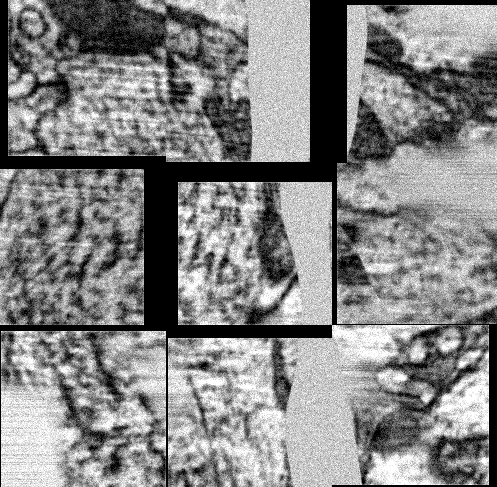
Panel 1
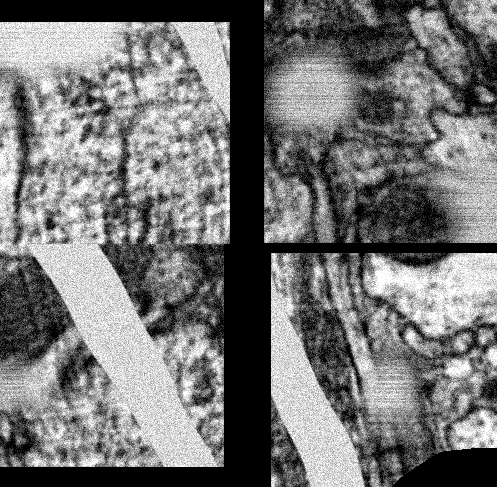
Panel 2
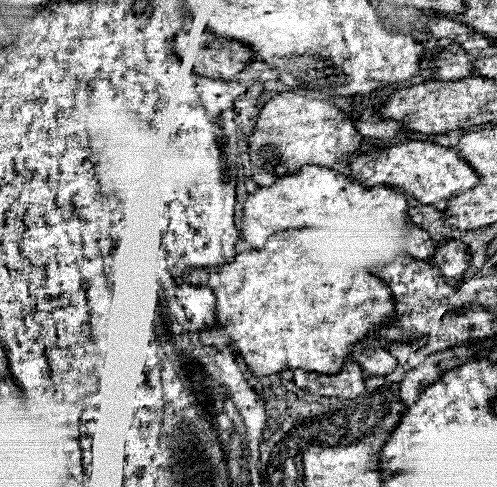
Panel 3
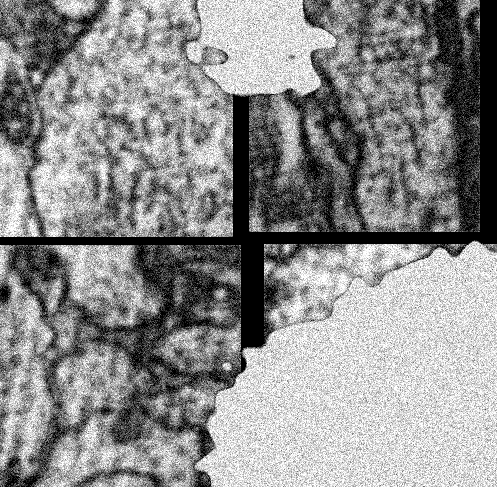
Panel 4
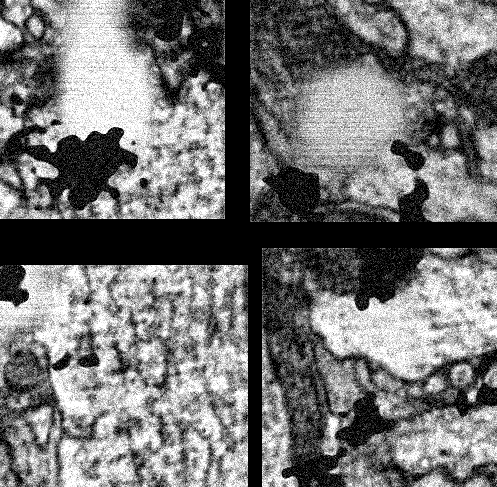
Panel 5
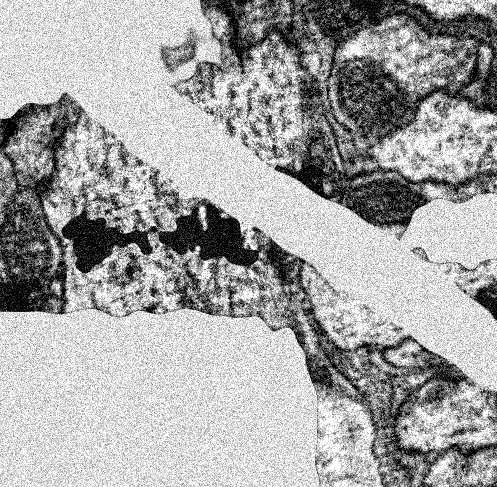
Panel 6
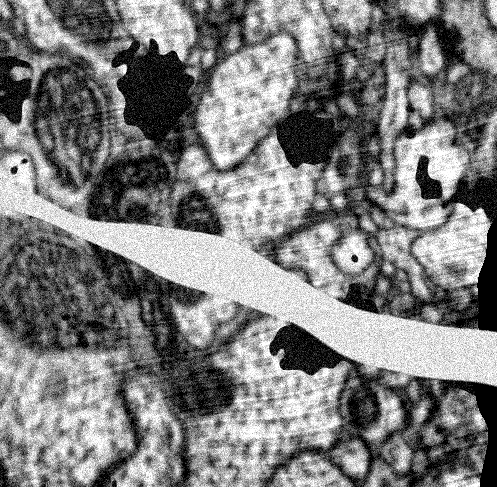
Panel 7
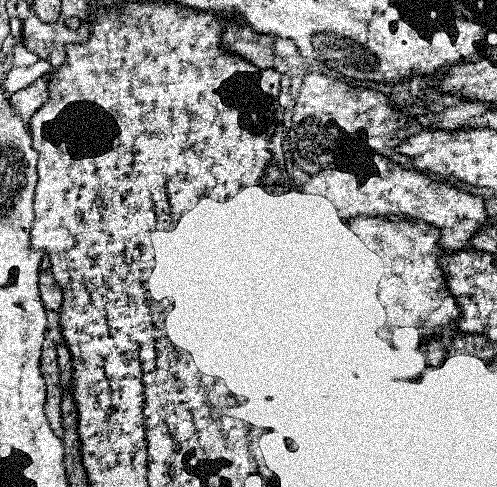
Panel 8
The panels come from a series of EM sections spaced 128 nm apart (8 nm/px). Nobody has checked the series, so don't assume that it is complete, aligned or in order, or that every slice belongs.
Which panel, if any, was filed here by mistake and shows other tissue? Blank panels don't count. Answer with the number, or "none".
7

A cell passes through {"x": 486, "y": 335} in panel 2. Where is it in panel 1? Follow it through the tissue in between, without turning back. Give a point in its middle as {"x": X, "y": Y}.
{"x": 448, "y": 339}

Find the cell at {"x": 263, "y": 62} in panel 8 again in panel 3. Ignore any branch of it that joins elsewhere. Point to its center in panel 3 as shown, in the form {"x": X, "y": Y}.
{"x": 214, "y": 56}

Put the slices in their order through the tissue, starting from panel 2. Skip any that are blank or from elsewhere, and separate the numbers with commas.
2, 5, 6, 1, 8, 3, 4

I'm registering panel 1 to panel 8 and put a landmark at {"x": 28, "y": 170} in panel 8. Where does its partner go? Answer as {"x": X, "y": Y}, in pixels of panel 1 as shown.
{"x": 1, "y": 194}

